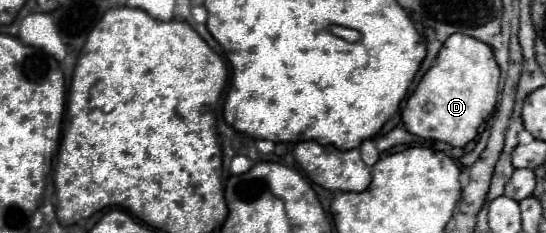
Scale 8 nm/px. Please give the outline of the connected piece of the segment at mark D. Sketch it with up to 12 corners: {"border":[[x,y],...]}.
{"border":[[452,34],[402,110],[408,132],[464,148],[494,112],[492,48]]}

